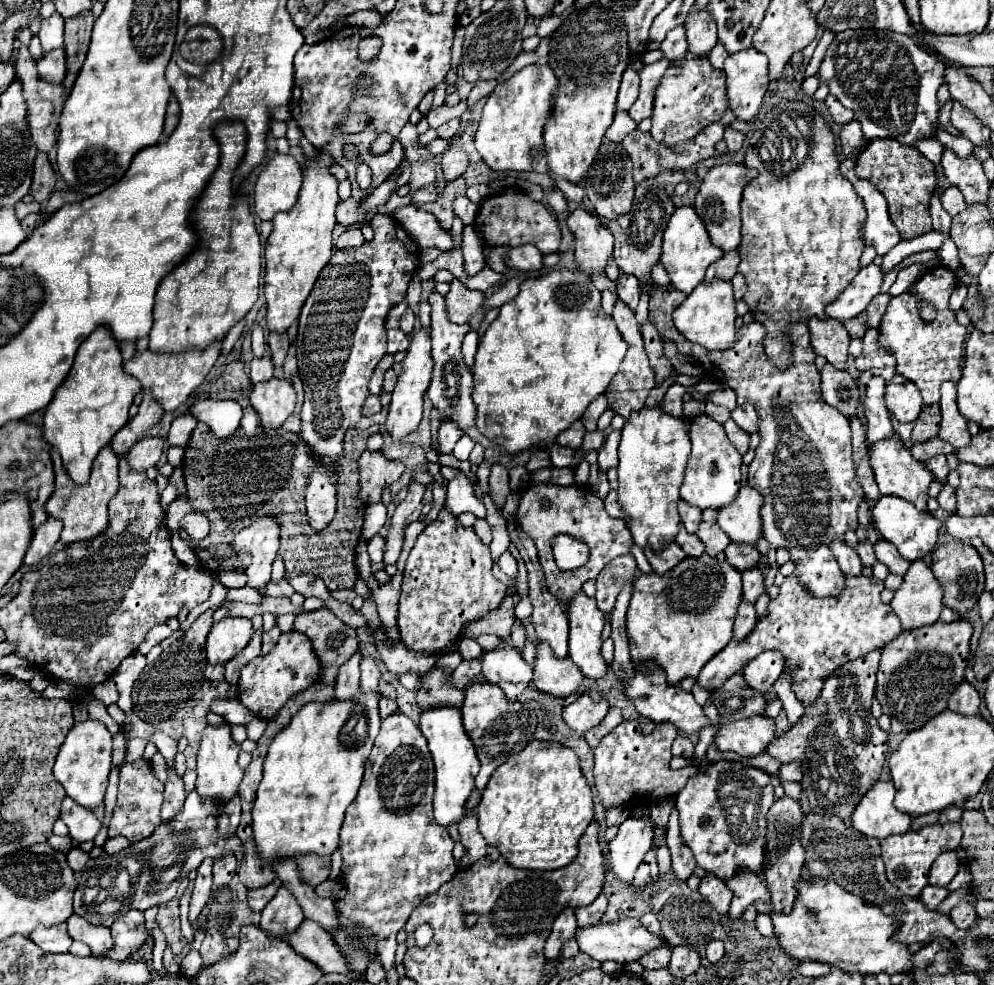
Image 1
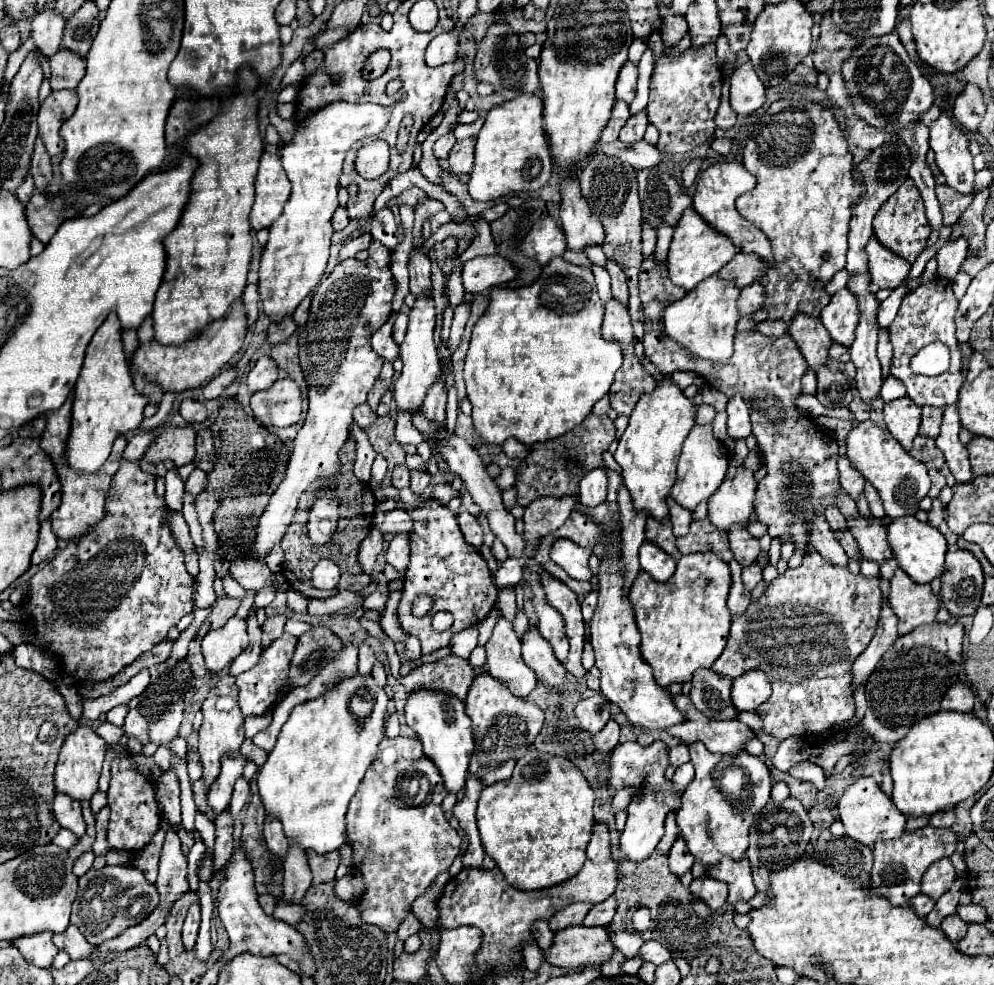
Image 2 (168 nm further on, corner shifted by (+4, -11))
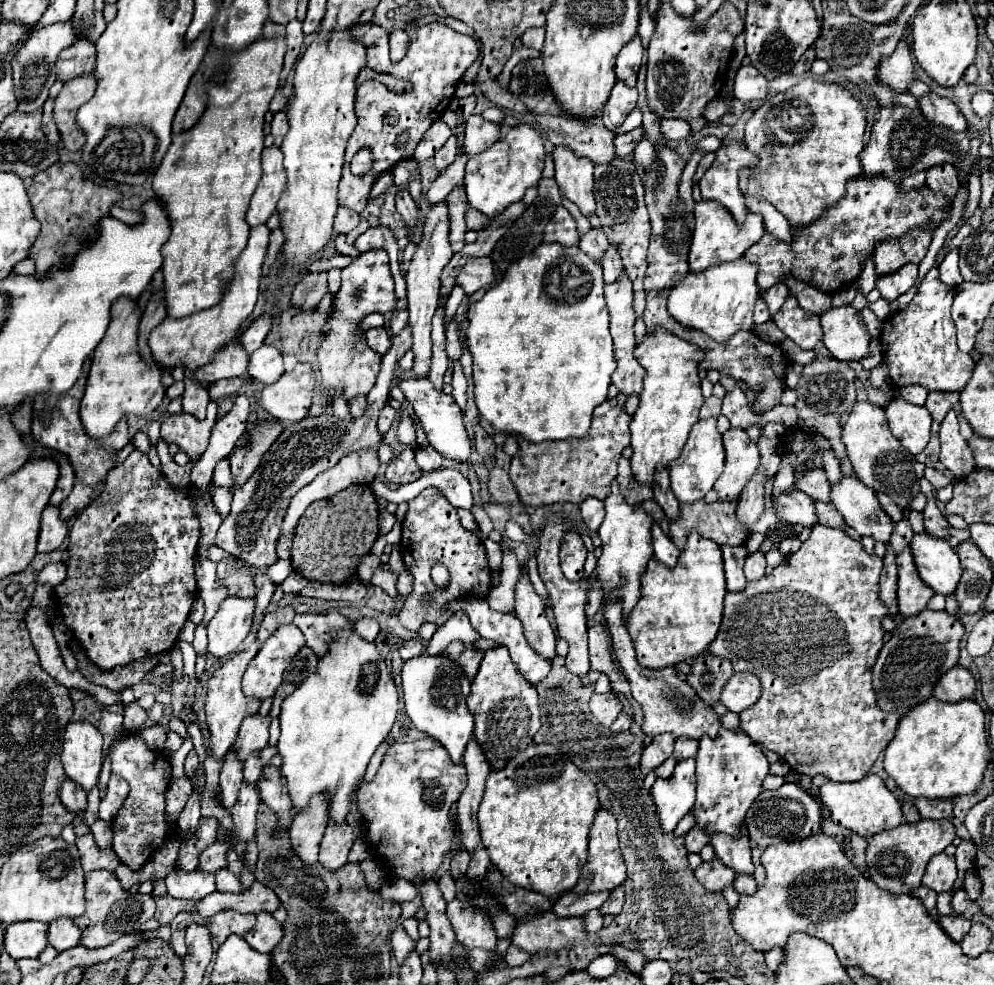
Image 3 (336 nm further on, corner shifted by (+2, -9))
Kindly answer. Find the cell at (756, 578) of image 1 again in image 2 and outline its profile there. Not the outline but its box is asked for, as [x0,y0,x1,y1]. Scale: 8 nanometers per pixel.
[742,563,762,591]

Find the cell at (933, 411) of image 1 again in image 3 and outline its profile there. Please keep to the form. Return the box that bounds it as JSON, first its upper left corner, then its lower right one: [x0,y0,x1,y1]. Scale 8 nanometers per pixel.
[926,391,958,423]

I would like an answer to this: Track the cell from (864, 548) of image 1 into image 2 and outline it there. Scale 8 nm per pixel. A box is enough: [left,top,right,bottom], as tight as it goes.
[838,531,862,561]

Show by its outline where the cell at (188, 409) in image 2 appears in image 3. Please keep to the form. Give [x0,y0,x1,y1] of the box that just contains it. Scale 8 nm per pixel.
[182,379,210,421]

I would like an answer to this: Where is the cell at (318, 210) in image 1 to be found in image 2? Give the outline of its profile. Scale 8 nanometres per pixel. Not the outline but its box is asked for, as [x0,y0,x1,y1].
[258,103,390,321]

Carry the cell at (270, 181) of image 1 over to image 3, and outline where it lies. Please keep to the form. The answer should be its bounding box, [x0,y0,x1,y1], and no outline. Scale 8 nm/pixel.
[246,147,286,227]

